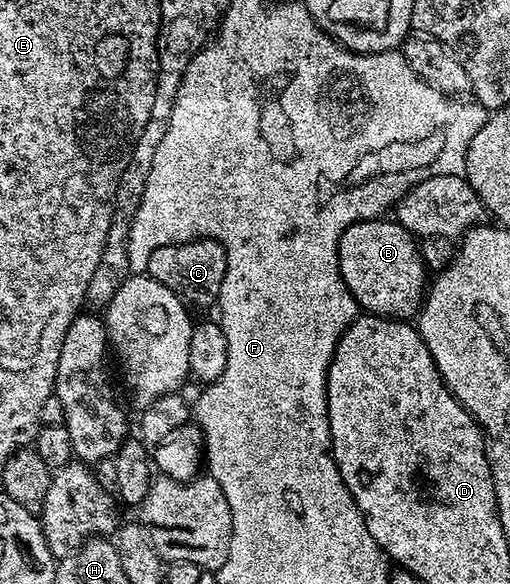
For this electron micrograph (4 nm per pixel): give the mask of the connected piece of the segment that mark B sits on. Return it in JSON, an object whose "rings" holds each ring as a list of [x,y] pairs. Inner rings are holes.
{"rings":[[[381,217],[350,225],[340,238],[338,265],[340,276],[346,281],[350,293],[356,298],[357,308],[363,309],[369,315],[383,315],[385,319],[408,321],[419,316],[426,294],[426,279],[424,283],[426,268],[420,256],[417,236],[411,235],[400,223],[388,217]]]}

